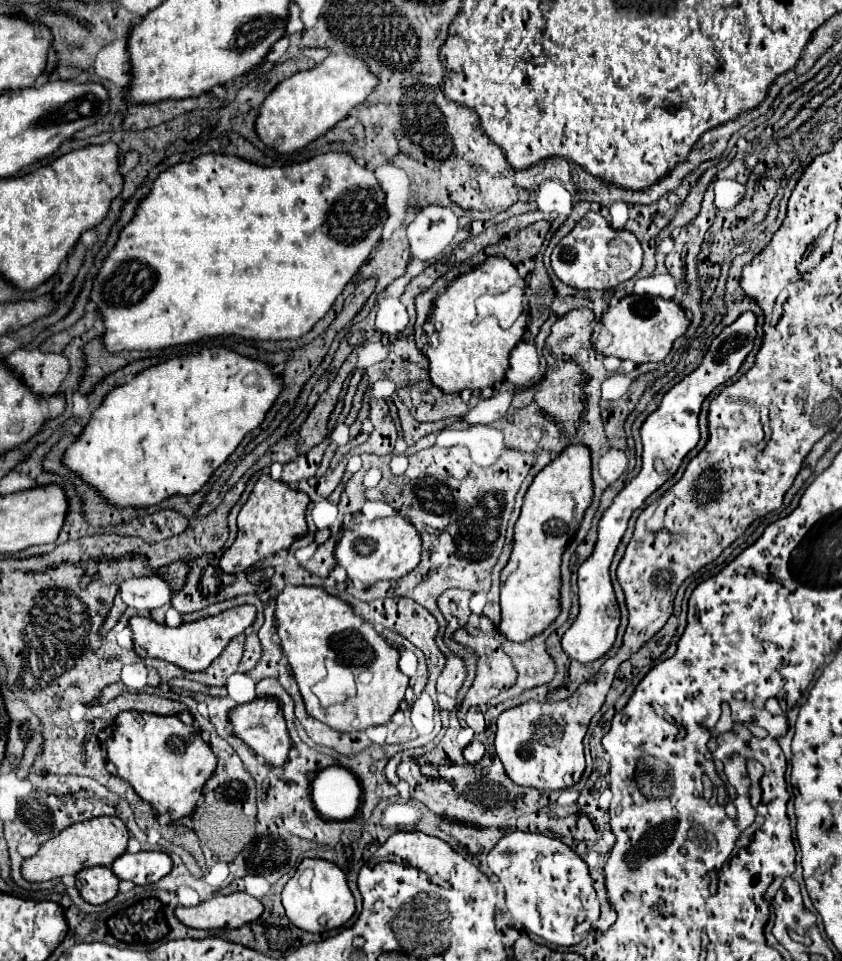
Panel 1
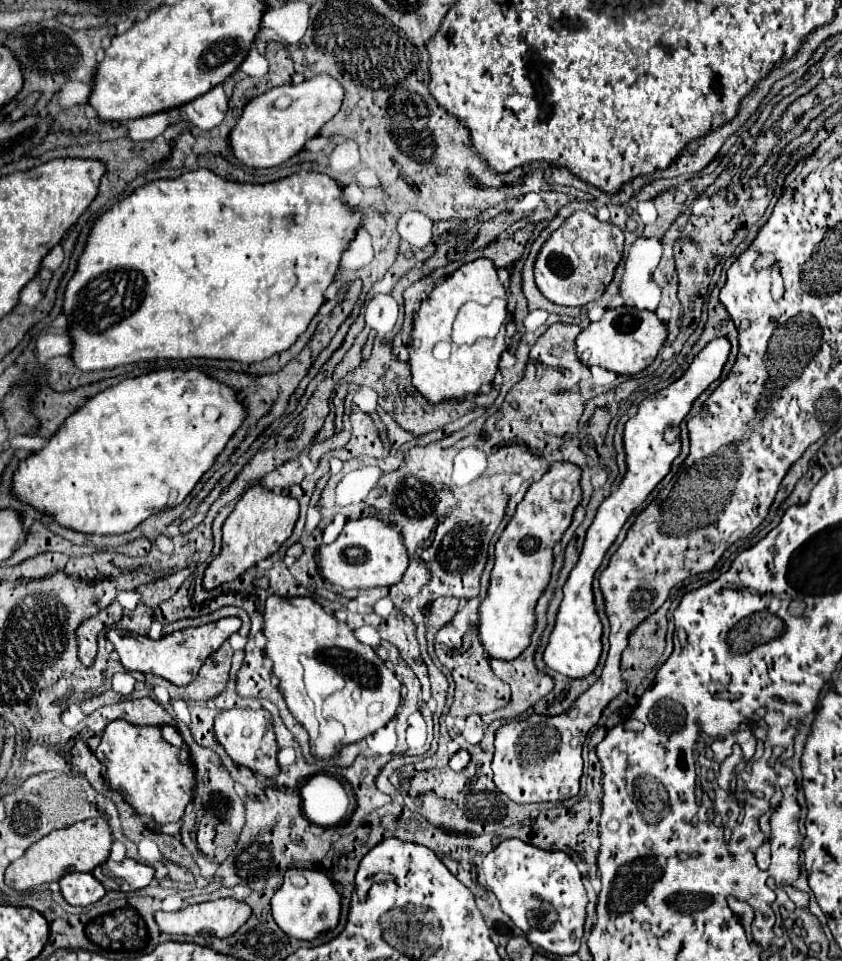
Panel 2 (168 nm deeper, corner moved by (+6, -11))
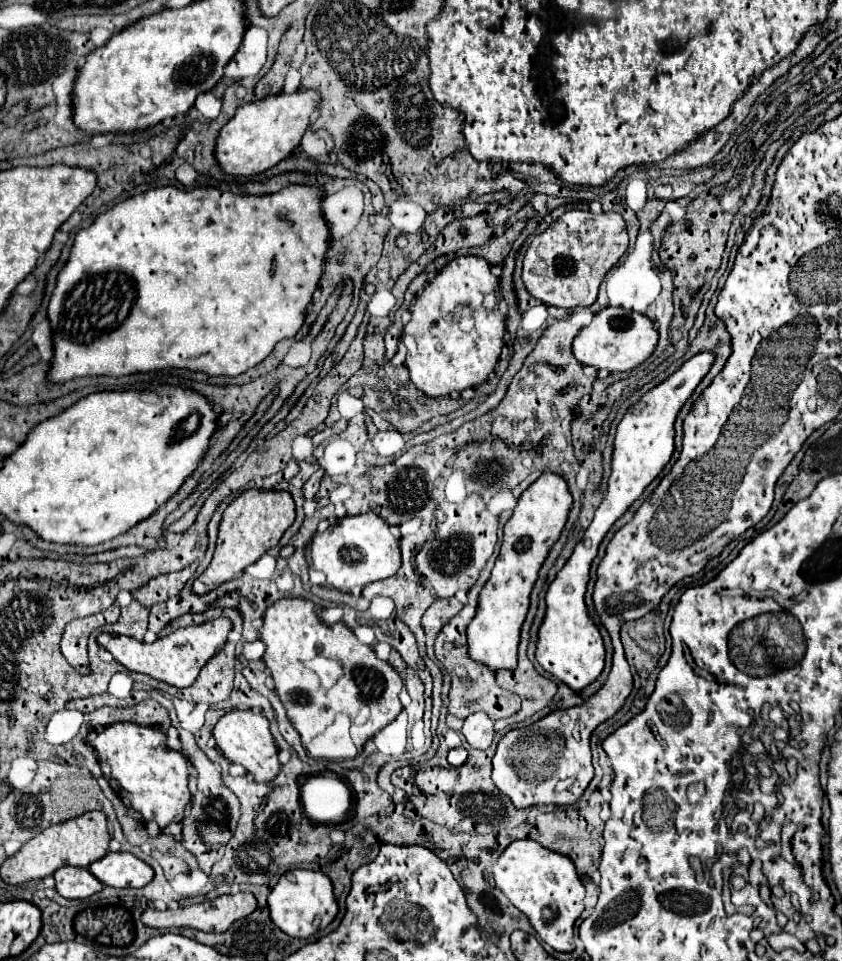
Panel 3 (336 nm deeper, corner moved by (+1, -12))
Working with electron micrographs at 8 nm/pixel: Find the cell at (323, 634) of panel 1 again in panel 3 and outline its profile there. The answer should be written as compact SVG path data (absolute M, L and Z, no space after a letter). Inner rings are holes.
M277 600L265 610L259 634L261 640L267 644L263 662L271 670L271 676L275 680L275 692L287 712L287 718L299 732L303 746L307 746L315 736L325 732L335 714L343 712L351 718L351 736L355 746L361 750L365 742L375 736L375 732L383 730L401 712L401 676L387 662L379 660L373 648L361 644L343 622L325 624L315 614L315 604L311 600ZM317 654L339 662L343 668L343 676L331 688L323 688L319 682L313 684L313 680L305 680L303 658L313 658Z

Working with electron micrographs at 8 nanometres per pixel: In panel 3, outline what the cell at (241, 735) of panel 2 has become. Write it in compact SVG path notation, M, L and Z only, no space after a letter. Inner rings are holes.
M235 710L225 712L213 728L213 738L221 754L235 764L241 764L255 782L271 782L279 774L279 760L277 760L277 746L269 732L269 722L263 714L255 714L251 710Z

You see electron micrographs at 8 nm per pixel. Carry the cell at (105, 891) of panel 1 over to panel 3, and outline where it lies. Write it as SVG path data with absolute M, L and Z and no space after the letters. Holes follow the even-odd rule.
M63 866L55 874L55 890L63 898L87 898L97 894L103 884L87 872L87 868L77 868L77 866Z

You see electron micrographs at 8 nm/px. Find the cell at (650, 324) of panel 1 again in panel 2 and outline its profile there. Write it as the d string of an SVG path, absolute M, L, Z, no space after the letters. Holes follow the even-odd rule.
M616 307L608 309L600 321L590 323L590 327L586 327L578 335L576 355L588 367L598 365L618 375L636 375L654 363L666 337L668 327L656 317L654 311L640 311L636 307Z

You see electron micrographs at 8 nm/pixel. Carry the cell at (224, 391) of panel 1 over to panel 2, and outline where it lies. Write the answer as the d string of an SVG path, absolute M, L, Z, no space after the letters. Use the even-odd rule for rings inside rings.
M164 369L164 371L144 373L140 377L126 379L122 383L118 383L116 387L110 387L110 389L94 395L84 407L80 407L74 415L70 415L70 419L66 419L66 423L58 431L58 435L54 435L44 449L36 451L26 461L20 461L20 467L14 473L14 489L12 491L14 491L14 495L18 499L34 505L40 511L46 511L46 513L54 515L54 519L60 525L64 525L64 527L70 527L70 529L76 529L76 531L82 531L82 533L120 535L120 533L132 531L136 525L140 525L142 521L146 521L150 515L156 515L158 511L178 507L192 493L192 489L200 481L200 477L216 463L216 457L224 451L226 443L240 429L240 425L244 423L246 415L248 415L248 409L240 401L240 397L236 395L236 391L230 389L226 383L222 383L222 381L210 377L208 373L200 371L200 369L188 369L186 373L184 371L178 371L178 369Z

